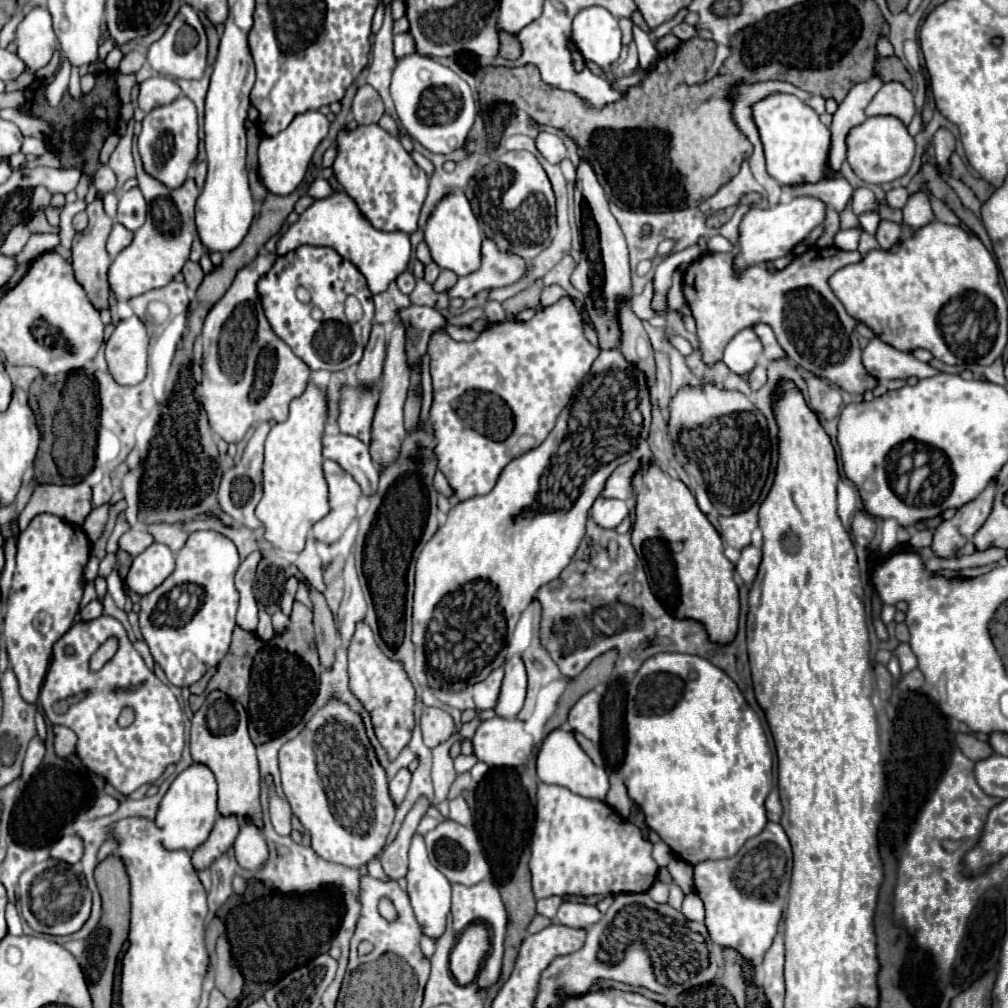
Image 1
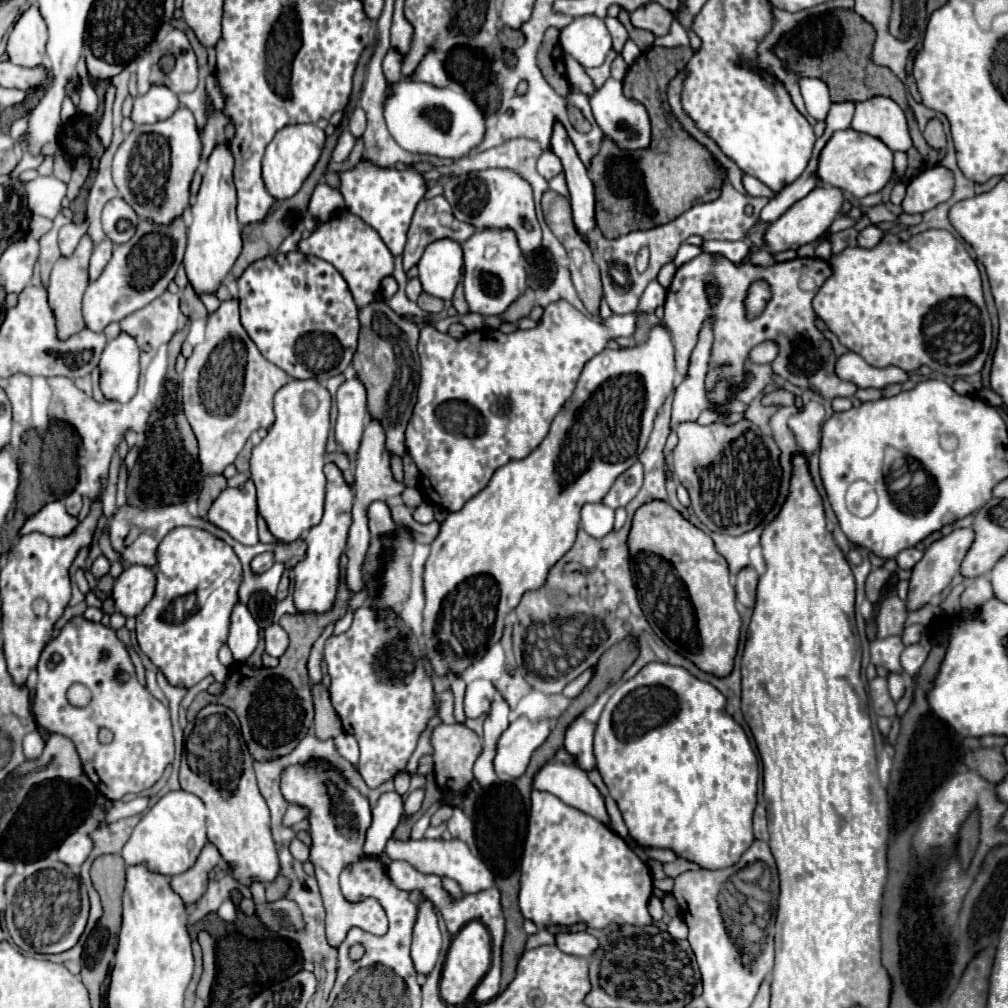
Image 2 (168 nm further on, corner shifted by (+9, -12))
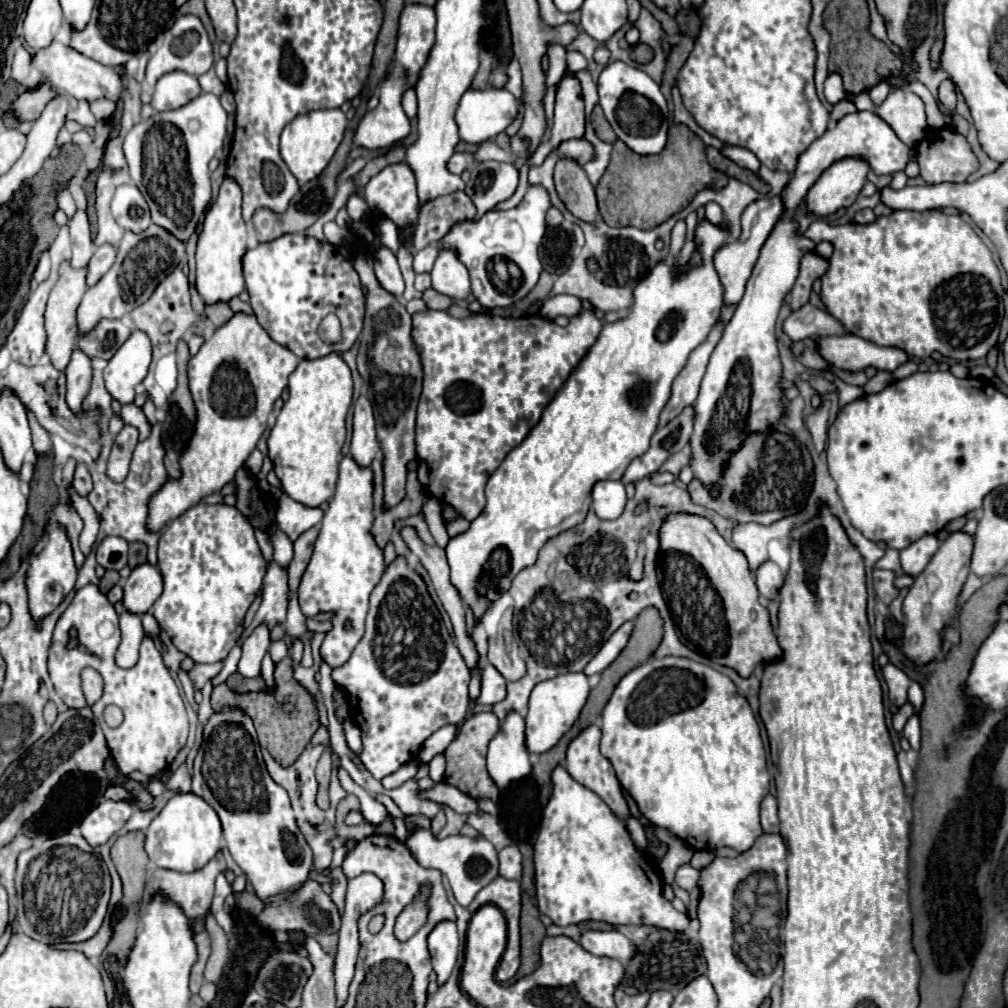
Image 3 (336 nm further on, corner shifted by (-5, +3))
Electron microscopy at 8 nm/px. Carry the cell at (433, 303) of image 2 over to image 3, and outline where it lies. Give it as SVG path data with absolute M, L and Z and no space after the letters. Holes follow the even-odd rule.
M428 288L428 290L424 292L424 302L426 302L426 306L428 306L430 310L448 310L450 304L452 304L452 298L446 296L446 294L436 292L434 288Z

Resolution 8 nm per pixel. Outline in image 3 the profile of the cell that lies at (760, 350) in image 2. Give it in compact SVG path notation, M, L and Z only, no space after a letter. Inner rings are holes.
M806 304L800 310L792 312L784 320L782 330L788 334L788 338L792 342L798 342L798 340L804 340L804 338L810 338L810 336L822 338L822 336L836 336L836 334L842 336L842 334L846 334L842 324L834 316L818 310L812 304Z

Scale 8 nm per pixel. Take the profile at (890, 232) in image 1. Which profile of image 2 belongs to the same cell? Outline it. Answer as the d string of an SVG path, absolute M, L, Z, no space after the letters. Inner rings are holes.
M868 225L866 229L862 229L862 231L858 233L858 245L860 245L860 247L866 247L866 249L872 249L874 245L880 243L882 235L884 235L884 233L882 233L876 225Z

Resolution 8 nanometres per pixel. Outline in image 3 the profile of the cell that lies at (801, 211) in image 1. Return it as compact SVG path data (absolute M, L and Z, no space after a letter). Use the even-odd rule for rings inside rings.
M844 158L834 162L808 190L804 202L810 216L828 216L840 208L848 208L856 202L864 182L868 166L860 158Z

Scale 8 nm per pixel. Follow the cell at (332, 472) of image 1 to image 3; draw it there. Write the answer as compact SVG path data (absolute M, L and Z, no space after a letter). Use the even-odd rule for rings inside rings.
M344 456L340 460L336 494L328 502L328 510L324 512L320 534L314 544L314 554L298 588L300 608L306 618L316 616L318 612L336 614L332 620L334 628L326 634L320 648L324 662L332 668L344 664L362 638L368 598L384 572L382 550L370 534L372 522L372 470L368 466L360 466L352 456ZM346 622L350 622L350 630L346 630Z

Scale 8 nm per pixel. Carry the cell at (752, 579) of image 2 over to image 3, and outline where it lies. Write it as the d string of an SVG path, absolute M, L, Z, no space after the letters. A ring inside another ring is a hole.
M766 560L764 564L758 566L756 586L758 586L758 592L764 598L768 598L768 600L778 598L778 590L780 590L782 584L784 584L784 574L772 560Z

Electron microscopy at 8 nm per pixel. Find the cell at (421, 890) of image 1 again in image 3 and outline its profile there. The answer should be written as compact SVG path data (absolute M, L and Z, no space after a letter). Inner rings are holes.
M442 920L428 934L428 950L432 956L432 966L438 974L438 984L444 984L458 958L458 932L456 922Z

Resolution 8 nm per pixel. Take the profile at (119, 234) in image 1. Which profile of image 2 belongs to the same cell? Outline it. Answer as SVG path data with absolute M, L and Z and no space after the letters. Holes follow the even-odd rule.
M104 239L100 245L94 247L92 251L92 257L90 257L90 271L88 271L88 279L90 281L96 281L102 273L102 269L106 267L106 263L110 261L112 257L112 241L110 239Z

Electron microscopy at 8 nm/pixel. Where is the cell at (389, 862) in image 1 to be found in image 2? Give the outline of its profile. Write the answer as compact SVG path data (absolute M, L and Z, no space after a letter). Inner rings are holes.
M414 789L408 793L406 801L404 801L404 807L406 807L406 815L412 815L420 809L422 805L422 799L424 799L424 789Z

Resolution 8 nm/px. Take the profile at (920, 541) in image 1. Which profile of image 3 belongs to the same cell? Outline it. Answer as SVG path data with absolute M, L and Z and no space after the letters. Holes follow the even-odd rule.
M932 534L912 542L908 548L900 552L900 562L904 572L910 576L918 576L926 568L926 564L930 562L936 550L938 550L938 538Z

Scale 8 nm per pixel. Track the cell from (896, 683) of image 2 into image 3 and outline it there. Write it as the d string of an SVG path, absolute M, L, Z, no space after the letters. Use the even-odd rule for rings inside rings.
M912 682L912 684L910 684L910 688L908 688L908 700L914 704L916 710L920 710L924 696L922 696L922 688L920 688L918 682Z

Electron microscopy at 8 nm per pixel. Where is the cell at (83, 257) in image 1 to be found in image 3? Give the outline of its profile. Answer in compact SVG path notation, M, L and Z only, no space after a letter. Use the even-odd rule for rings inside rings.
M62 262L60 266L60 276L58 276L58 282L56 286L52 288L50 292L50 298L48 298L48 304L46 304L46 312L44 312L44 324L46 324L46 334L48 334L48 340L46 340L46 352L50 354L52 358L52 364L58 368L58 370L64 370L70 362L70 356L72 356L72 350L76 346L76 340L78 340L78 322L76 322L76 310L82 302L82 296L88 288L86 284L86 268L74 268L70 262Z

